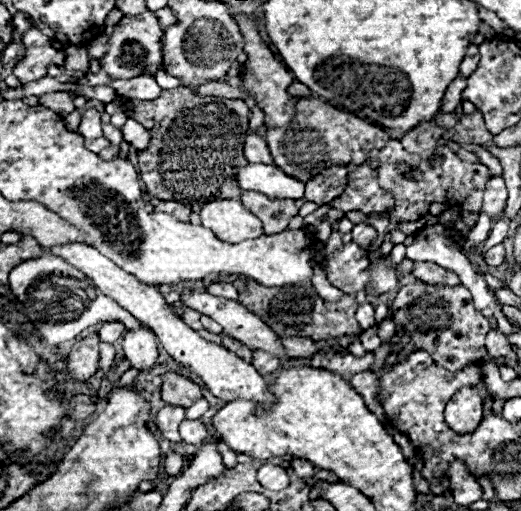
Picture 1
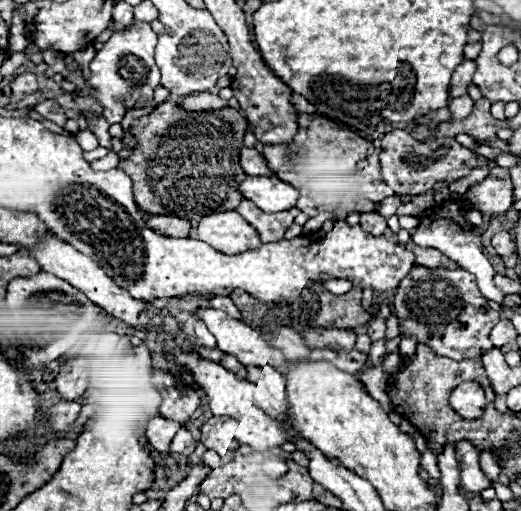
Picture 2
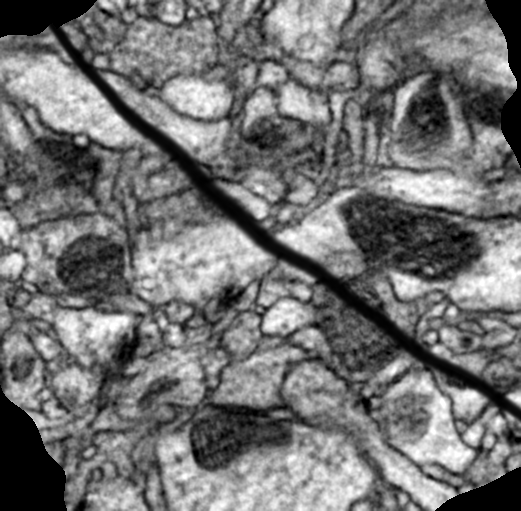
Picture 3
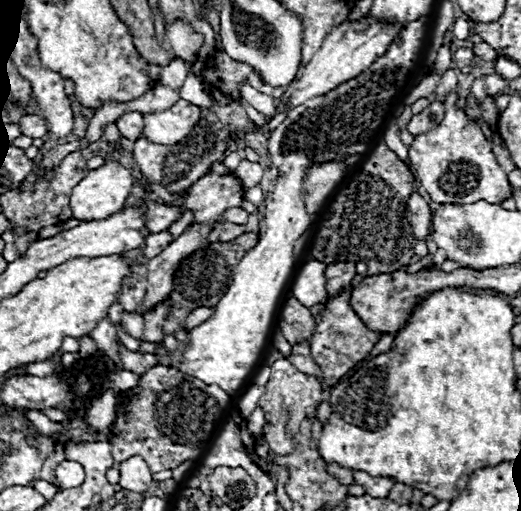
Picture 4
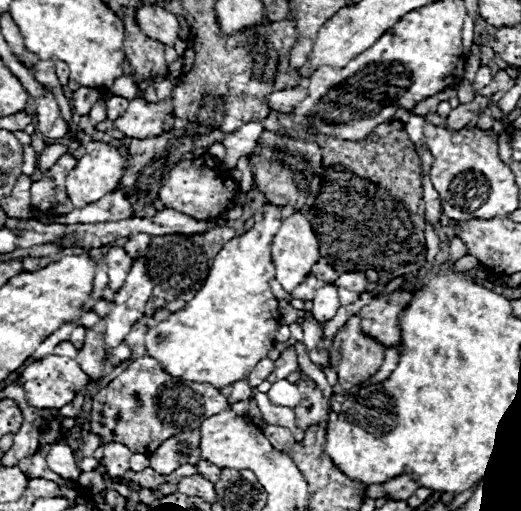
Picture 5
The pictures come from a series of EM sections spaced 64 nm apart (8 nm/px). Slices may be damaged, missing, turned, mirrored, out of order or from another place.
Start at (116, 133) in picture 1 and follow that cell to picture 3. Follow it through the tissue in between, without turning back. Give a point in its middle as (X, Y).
(448, 335)

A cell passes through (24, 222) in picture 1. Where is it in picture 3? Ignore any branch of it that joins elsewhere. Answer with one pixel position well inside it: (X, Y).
(519, 196)

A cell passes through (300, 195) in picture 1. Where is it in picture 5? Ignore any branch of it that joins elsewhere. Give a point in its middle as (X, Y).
(324, 305)

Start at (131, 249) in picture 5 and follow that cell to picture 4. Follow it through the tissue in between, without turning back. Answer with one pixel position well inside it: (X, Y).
(155, 242)

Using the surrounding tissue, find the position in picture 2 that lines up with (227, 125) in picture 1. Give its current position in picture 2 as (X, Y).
(222, 136)

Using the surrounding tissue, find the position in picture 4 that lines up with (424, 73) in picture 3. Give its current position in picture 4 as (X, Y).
(223, 11)

